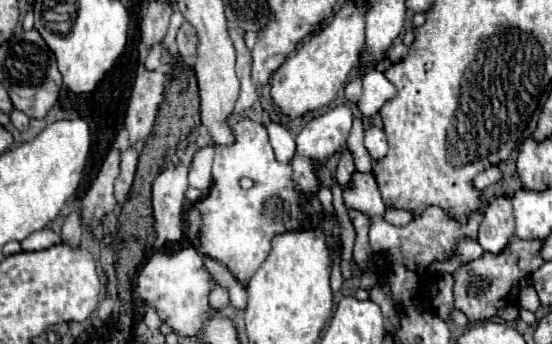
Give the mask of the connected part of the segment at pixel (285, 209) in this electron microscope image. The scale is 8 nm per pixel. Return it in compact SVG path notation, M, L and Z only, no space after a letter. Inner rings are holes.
M245 117L231 125L231 129L235 135L235 143L231 143L231 147L219 147L215 143L211 145L215 149L211 169L213 185L209 195L193 203L187 211L187 237L201 255L225 263L229 271L243 285L247 285L251 275L267 259L273 235L309 227L315 223L313 215L323 207L317 199L309 199L309 203L305 203L303 197L293 189L291 165L277 163L267 139L267 129L261 123ZM243 177L251 177L255 187L241 189L239 181Z

